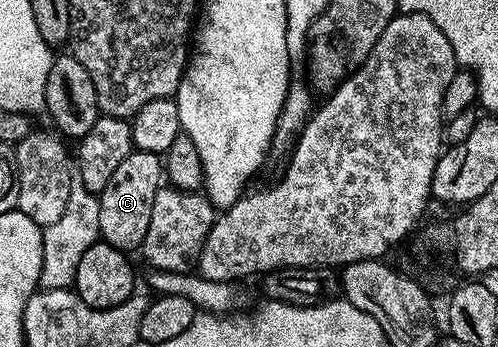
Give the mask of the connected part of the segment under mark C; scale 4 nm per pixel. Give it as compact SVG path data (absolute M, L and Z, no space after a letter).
M132 150L125 158L119 169L107 181L107 185L99 192L101 208L99 209L100 238L110 247L116 247L122 253L136 252L142 241L147 237L147 229L151 225L151 205L155 205L155 193L163 185L163 159L162 156L146 151Z

